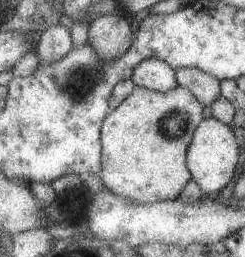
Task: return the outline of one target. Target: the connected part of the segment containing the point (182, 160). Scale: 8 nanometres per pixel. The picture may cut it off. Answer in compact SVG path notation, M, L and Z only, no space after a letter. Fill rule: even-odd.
M179 85L177 89L165 92L135 87L132 93L109 113L102 126L102 171L99 176L106 188L127 199L135 199L140 204L179 199L185 185L193 179L186 160L198 124L205 120L203 107L204 104L186 86Z

